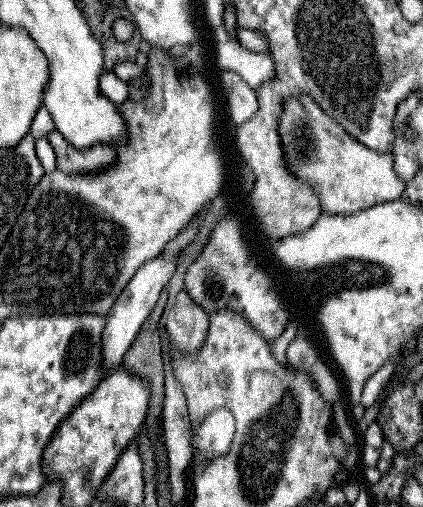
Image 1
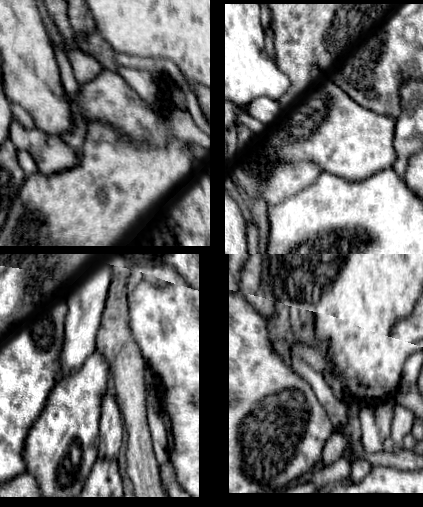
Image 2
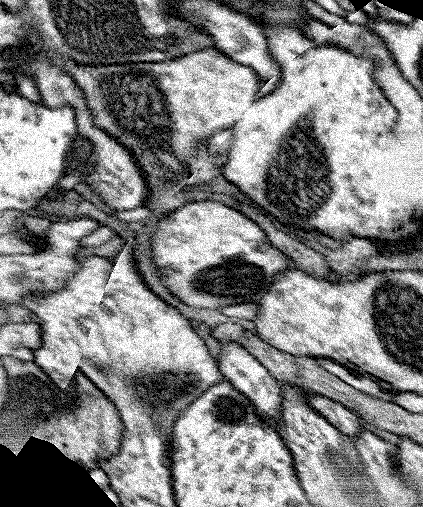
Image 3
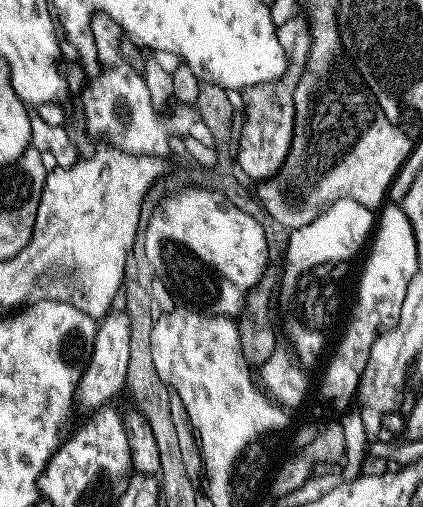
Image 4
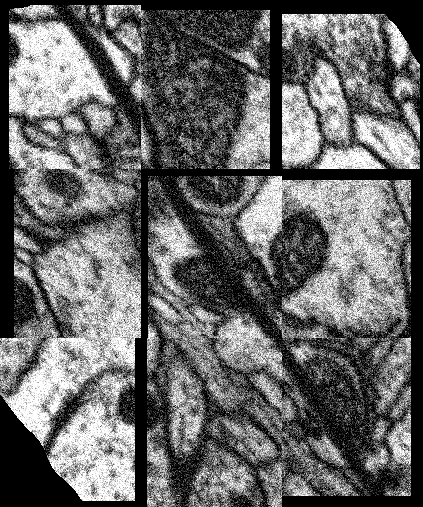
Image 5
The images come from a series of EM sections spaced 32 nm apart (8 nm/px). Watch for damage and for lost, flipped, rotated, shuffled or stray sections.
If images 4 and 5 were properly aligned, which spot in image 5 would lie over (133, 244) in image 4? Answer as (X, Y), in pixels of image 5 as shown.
(155, 292)

